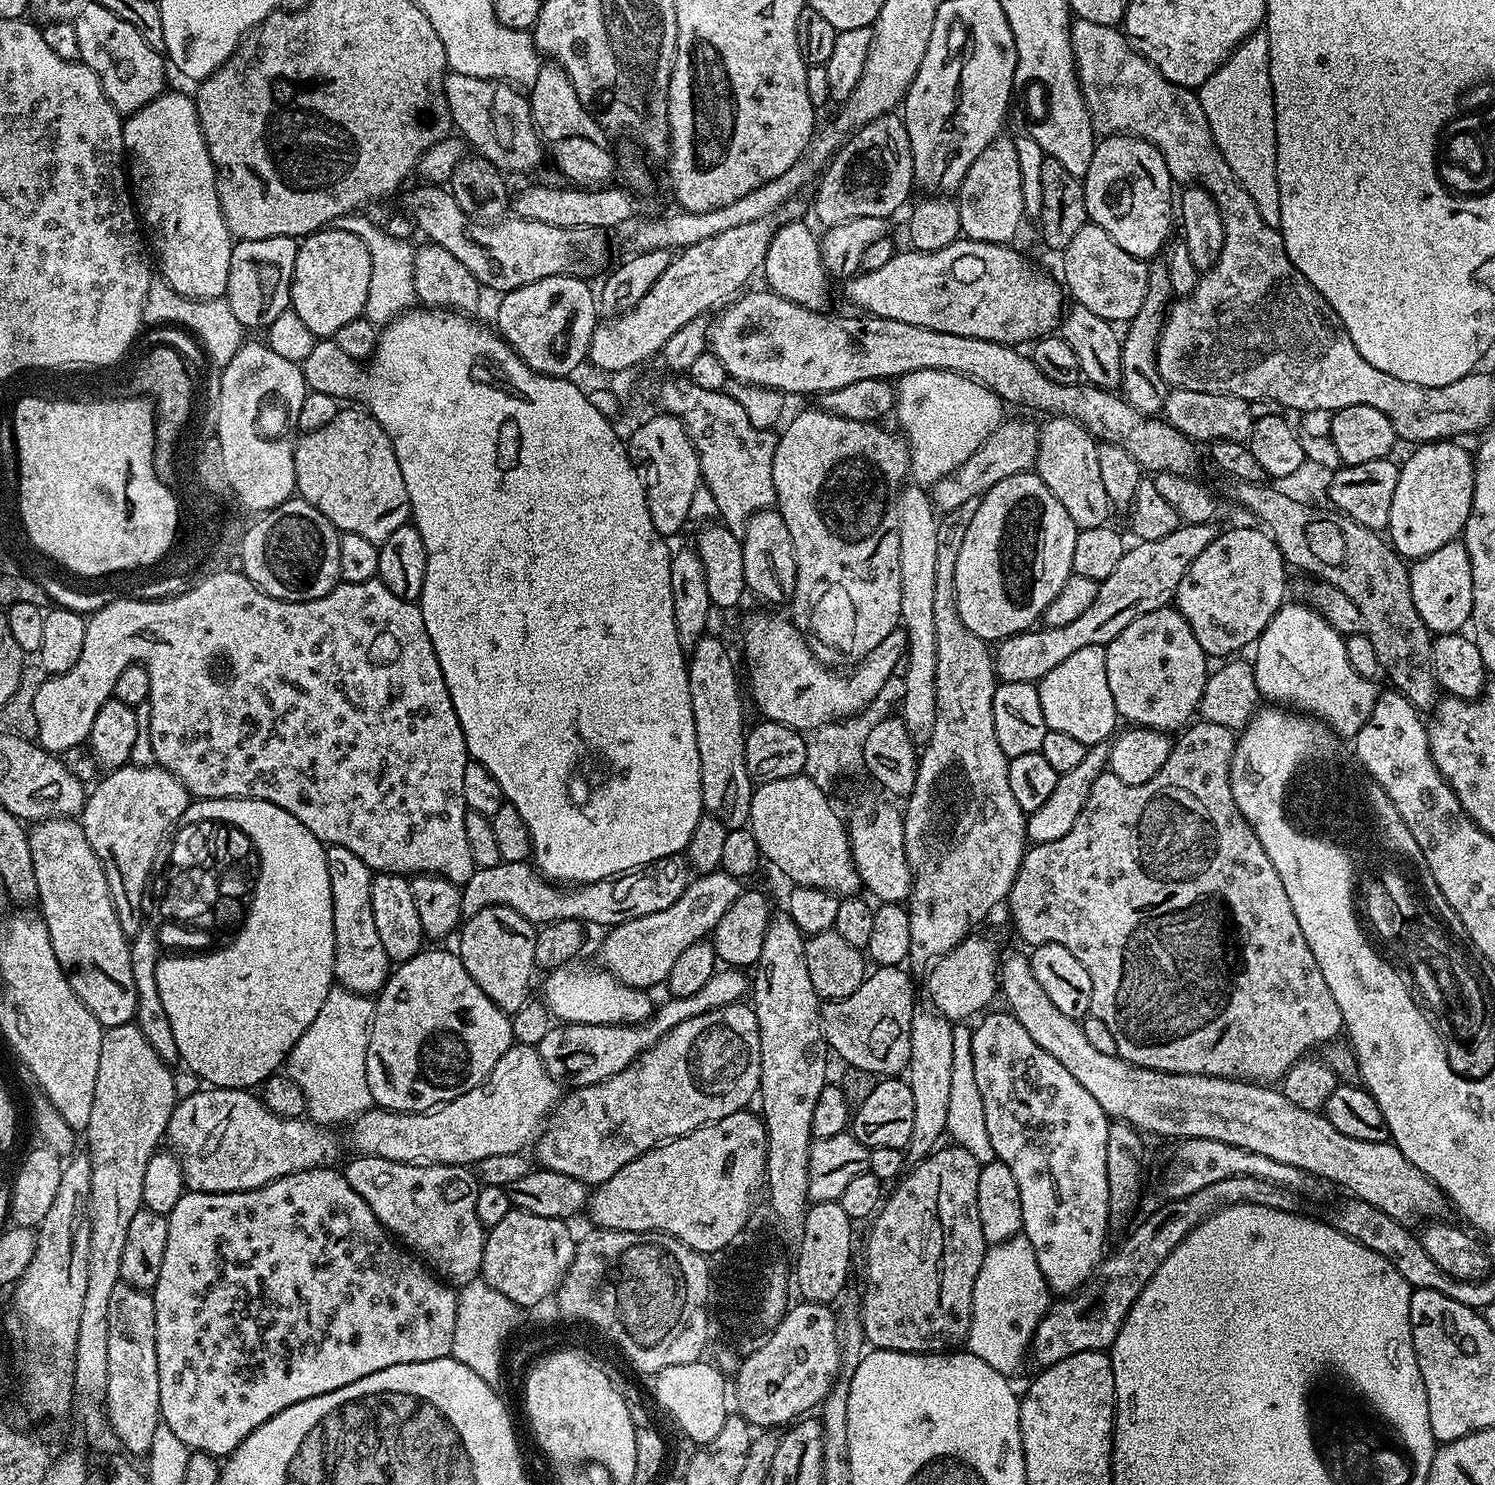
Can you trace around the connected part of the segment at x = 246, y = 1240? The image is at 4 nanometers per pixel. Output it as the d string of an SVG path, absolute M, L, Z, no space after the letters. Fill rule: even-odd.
M321 1166L310 1168L306 1172L294 1172L290 1176L283 1176L277 1180L271 1180L266 1186L246 1190L245 1192L189 1192L185 1191L183 1196L174 1202L174 1210L167 1215L168 1225L166 1226L166 1254L162 1254L162 1271L158 1274L158 1282L155 1288L151 1289L150 1295L154 1302L154 1314L156 1315L156 1345L158 1346L158 1402L160 1403L161 1421L174 1430L174 1436L184 1442L192 1452L205 1452L217 1458L227 1458L244 1441L247 1436L262 1422L274 1418L286 1406L294 1406L294 1402L302 1402L306 1398L314 1398L318 1394L330 1394L342 1386L350 1386L358 1382L358 1378L366 1378L378 1370L386 1370L386 1366L398 1366L410 1362L430 1362L434 1358L442 1358L452 1354L452 1343L454 1342L454 1318L456 1317L457 1293L445 1281L437 1278L415 1255L398 1247L397 1241L390 1235L388 1229L378 1222L374 1210L366 1206L362 1194L350 1186L350 1182L344 1176L343 1171L335 1172L332 1166Z

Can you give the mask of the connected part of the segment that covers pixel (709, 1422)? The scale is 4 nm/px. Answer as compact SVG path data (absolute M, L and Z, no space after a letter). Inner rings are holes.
M701 1358L685 1362L682 1366L666 1366L666 1370L655 1373L652 1392L660 1403L660 1408L699 1446L710 1442L710 1438L722 1430L722 1422L730 1414L730 1396L724 1393L725 1373L715 1363Z

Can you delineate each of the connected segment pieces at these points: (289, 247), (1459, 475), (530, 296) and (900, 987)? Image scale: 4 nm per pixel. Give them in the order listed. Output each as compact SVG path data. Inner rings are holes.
M292 236L239 240L232 248L225 297L234 316L247 331L266 330L291 307L294 262L299 241Z
M1438 440L1411 450L1408 461L1400 464L1386 536L1397 556L1415 562L1426 554L1434 554L1438 546L1446 546L1463 533L1472 509L1476 462L1469 449L1467 452L1460 442L1452 440Z
M572 275L551 276L538 282L530 282L530 286L518 286L518 290L510 290L499 297L500 305L496 308L496 331L520 355L526 366L547 376L571 377L571 372L580 363L583 365L587 361L588 347L598 323L597 293L586 281Z
M875 967L865 977L865 980L848 999L825 1001L820 1007L820 1025L823 1038L829 1049L837 1056L843 1058L845 1065L858 1068L864 1072L872 1072L874 1076L893 1077L901 1075L909 1062L910 1042L909 1034L912 1029L914 1005L914 990L909 976L904 968Z

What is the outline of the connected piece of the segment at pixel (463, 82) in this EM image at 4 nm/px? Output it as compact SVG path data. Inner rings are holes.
M449 71L444 78L444 93L455 131L496 168L508 174L528 172L539 166L540 159L545 159L546 149L532 123L529 97L519 87L502 80L483 80Z

